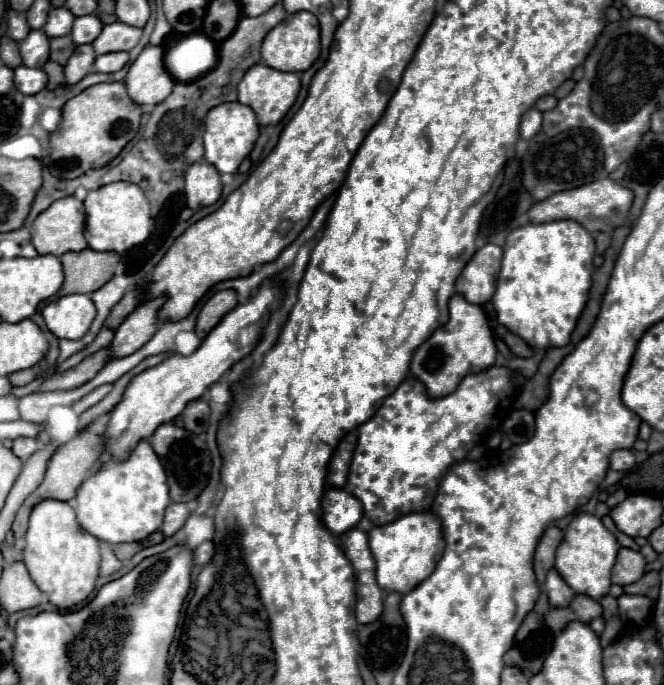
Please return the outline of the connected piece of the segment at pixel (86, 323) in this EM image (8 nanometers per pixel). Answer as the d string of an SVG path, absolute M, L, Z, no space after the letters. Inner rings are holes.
M71 294L49 302L41 314L57 338L79 340L89 330L96 312L91 295Z

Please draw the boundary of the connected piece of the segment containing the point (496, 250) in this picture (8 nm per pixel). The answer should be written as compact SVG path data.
M485 244L479 248L467 266L461 270L455 288L471 304L485 304L497 286L503 248L497 244Z

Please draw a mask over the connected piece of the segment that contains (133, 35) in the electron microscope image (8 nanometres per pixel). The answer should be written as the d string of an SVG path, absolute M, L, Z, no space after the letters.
M113 22L103 28L103 32L97 36L93 42L97 54L107 54L107 52L119 52L119 50L131 50L137 46L143 30L133 28L129 24Z

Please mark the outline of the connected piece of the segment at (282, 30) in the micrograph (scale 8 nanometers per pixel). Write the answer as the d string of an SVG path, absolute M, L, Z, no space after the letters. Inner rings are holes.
M297 12L287 16L281 24L277 24L263 40L261 56L263 62L281 72L305 72L319 58L321 42L319 42L319 22L311 12Z

